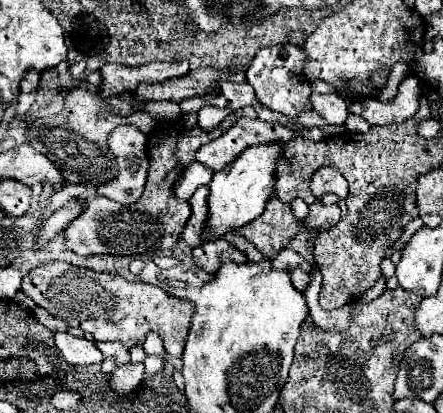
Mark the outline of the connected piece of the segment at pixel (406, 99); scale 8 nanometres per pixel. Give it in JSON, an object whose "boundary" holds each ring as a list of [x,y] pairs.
{"boundary":[[[406,76],[398,88],[398,94],[388,102],[378,102],[376,98],[366,98],[362,102],[354,100],[348,104],[350,114],[362,116],[372,126],[400,124],[418,112],[420,80],[416,76]]]}

